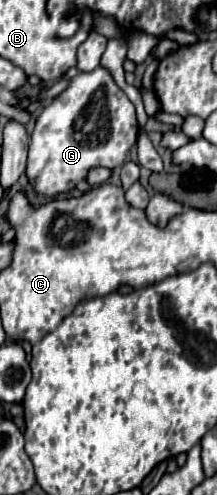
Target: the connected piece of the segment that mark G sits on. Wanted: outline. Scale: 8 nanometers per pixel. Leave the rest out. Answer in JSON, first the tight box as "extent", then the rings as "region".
{"extent":[27,67,137,199],"region":[[[97,67],[91,73],[79,73],[37,117],[29,143],[27,179],[35,193],[47,199],[71,193],[91,169],[121,167],[137,141],[137,131],[135,105],[115,85],[109,71]]]}

